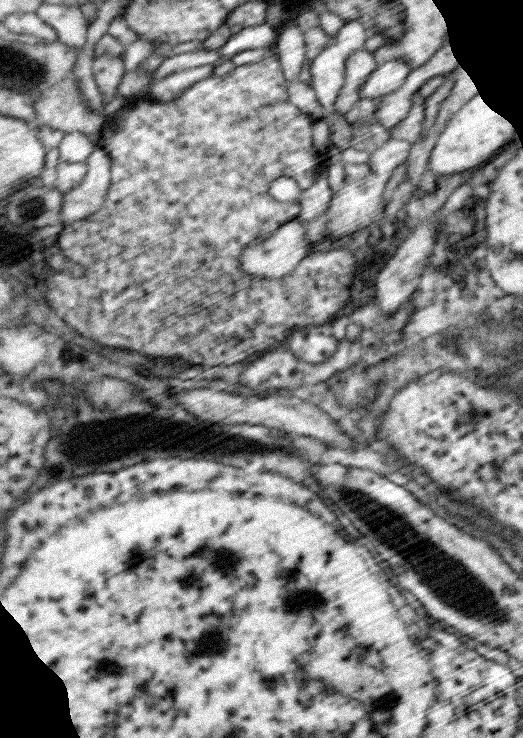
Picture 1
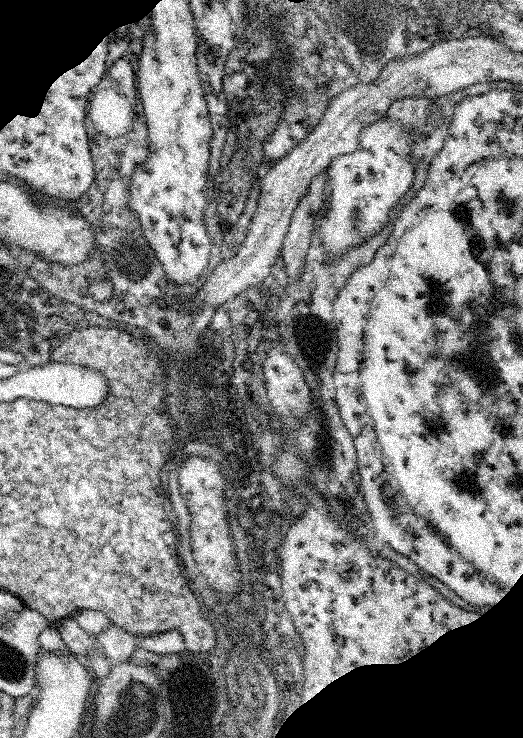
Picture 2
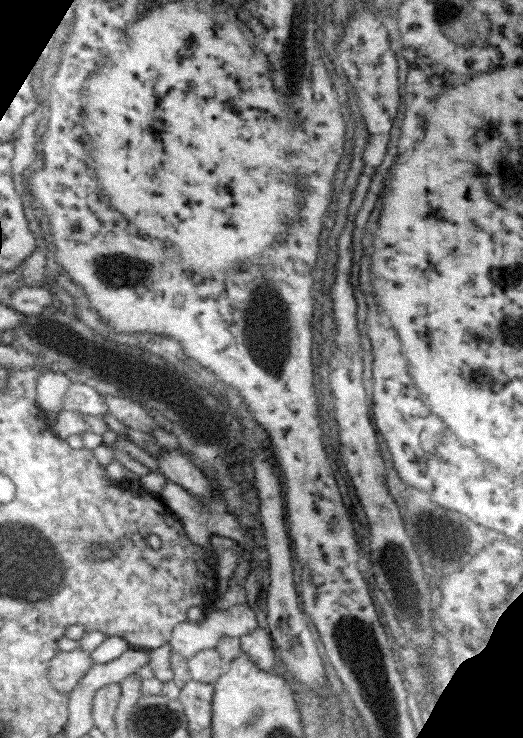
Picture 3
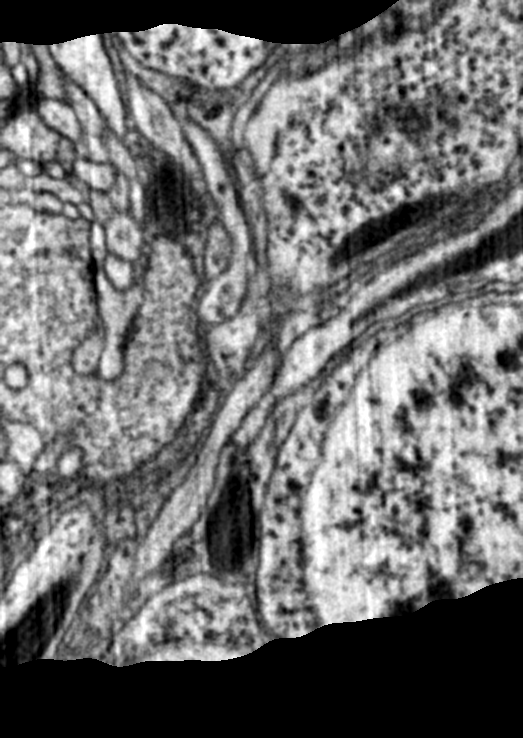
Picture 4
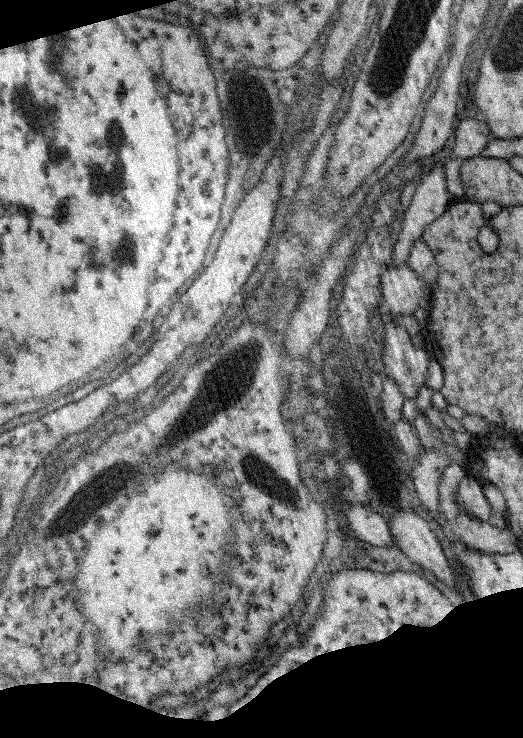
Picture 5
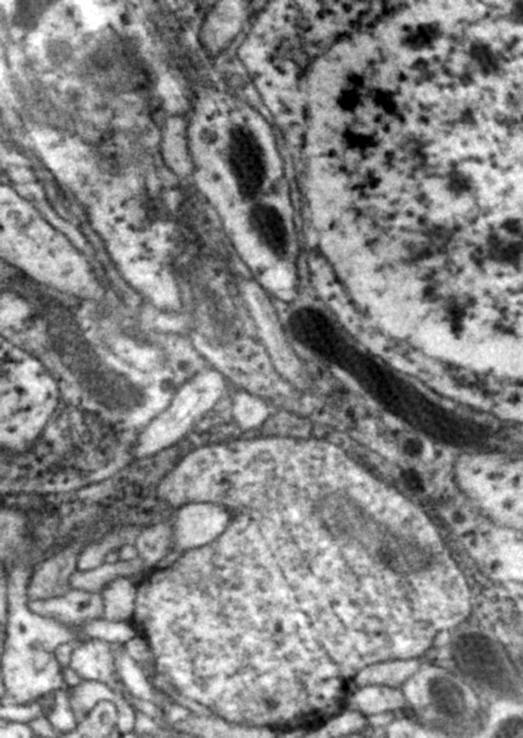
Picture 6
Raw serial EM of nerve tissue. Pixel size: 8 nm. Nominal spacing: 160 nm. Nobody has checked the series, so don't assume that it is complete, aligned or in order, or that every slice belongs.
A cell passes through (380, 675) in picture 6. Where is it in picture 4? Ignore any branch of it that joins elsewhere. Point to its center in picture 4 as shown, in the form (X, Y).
(24, 443)

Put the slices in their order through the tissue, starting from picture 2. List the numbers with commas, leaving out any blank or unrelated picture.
2, 6, 1, 4, 5, 3

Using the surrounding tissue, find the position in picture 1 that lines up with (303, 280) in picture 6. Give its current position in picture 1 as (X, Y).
(337, 492)

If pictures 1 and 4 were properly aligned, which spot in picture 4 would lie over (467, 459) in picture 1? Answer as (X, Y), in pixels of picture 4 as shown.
(384, 181)

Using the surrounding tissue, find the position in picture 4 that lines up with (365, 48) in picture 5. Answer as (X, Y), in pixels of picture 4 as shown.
(104, 589)

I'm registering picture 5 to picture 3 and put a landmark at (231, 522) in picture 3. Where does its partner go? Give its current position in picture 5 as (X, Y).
(391, 249)

